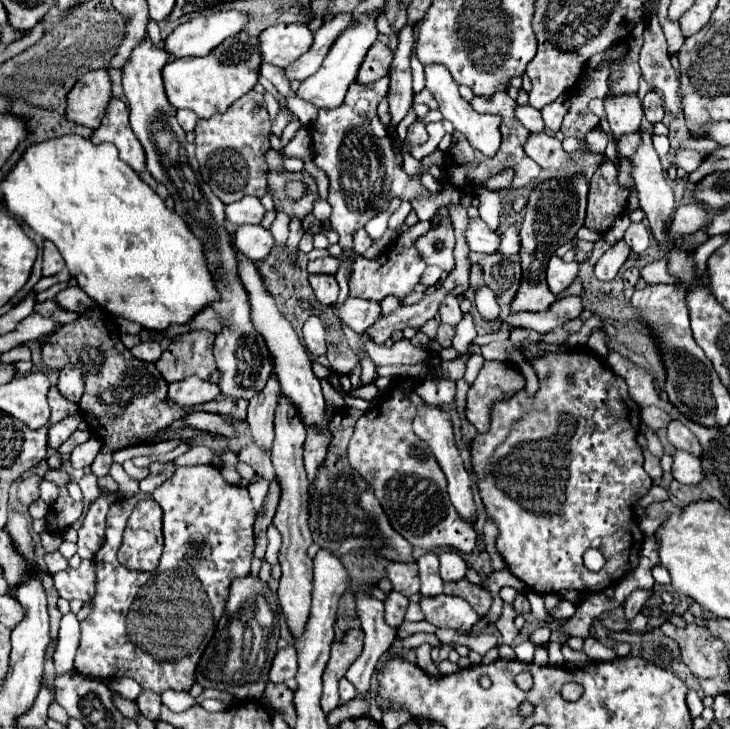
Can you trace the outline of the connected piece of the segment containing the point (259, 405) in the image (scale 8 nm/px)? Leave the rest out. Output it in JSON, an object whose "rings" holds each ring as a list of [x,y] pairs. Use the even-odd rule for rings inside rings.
{"rings":[[[271,370],[271,376],[269,376],[265,388],[249,400],[247,422],[251,424],[255,444],[261,446],[263,450],[271,448],[271,444],[273,444],[273,436],[275,436],[273,434],[273,418],[275,418],[275,408],[281,398],[279,394],[281,394],[279,378],[277,378],[275,370]]]}

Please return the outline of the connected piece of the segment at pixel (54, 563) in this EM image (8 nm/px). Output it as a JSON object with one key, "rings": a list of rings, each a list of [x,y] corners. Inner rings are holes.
{"rings":[[[53,552],[53,554],[45,554],[45,562],[47,562],[47,570],[49,574],[55,574],[59,570],[69,568],[69,560],[61,556],[61,552]]]}

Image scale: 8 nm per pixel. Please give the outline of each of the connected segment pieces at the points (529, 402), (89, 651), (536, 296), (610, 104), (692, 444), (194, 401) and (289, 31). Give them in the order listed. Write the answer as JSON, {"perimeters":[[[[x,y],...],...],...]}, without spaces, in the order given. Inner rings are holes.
{"perimeters":[[[[559,346],[557,352],[547,352],[547,356],[541,356],[537,360],[531,360],[533,370],[539,376],[541,388],[537,390],[535,396],[529,396],[523,390],[515,392],[511,398],[501,400],[495,404],[493,414],[491,414],[491,428],[485,434],[477,434],[475,440],[471,442],[471,472],[475,476],[477,488],[479,488],[479,496],[485,504],[485,512],[487,516],[497,524],[497,552],[503,556],[507,568],[521,580],[525,582],[529,588],[533,588],[539,594],[559,594],[561,590],[577,590],[577,592],[603,592],[605,588],[609,588],[611,584],[615,584],[619,578],[623,578],[627,572],[635,570],[639,564],[639,550],[643,546],[645,536],[641,534],[633,512],[631,512],[631,504],[635,498],[641,498],[649,486],[651,486],[651,478],[649,474],[643,470],[643,452],[637,444],[637,434],[639,434],[639,426],[641,426],[641,410],[639,406],[631,400],[629,392],[627,392],[627,384],[621,376],[617,376],[611,368],[605,366],[605,362],[583,348],[569,348],[569,346]],[[567,376],[573,376],[573,384],[567,382]],[[587,548],[597,548],[603,552],[603,556],[607,558],[607,564],[599,570],[599,572],[591,572],[583,566],[583,552]]],[[[183,466],[183,468],[177,468],[173,478],[169,478],[167,482],[163,482],[149,498],[155,498],[155,502],[163,508],[165,512],[165,548],[163,548],[163,558],[161,558],[161,564],[157,566],[155,572],[151,574],[137,574],[133,570],[127,570],[125,566],[121,566],[117,562],[117,550],[121,548],[121,532],[129,520],[129,514],[133,512],[133,508],[143,500],[143,492],[131,496],[131,498],[121,498],[117,500],[113,506],[111,506],[111,512],[107,514],[107,532],[105,532],[105,544],[101,546],[101,550],[97,552],[95,556],[95,566],[97,566],[97,594],[95,594],[95,600],[93,600],[93,610],[89,614],[89,618],[85,618],[81,622],[81,642],[79,642],[79,648],[77,648],[77,656],[75,656],[75,672],[81,674],[81,676],[87,676],[87,678],[97,678],[97,680],[111,680],[111,678],[119,678],[119,676],[129,676],[129,678],[135,678],[143,690],[153,690],[157,694],[163,694],[165,690],[177,690],[177,692],[187,692],[193,682],[195,682],[195,668],[197,668],[197,662],[205,650],[205,646],[209,644],[209,640],[213,638],[213,632],[217,628],[217,622],[221,618],[221,614],[225,612],[225,604],[227,604],[227,596],[229,596],[229,586],[235,578],[247,578],[249,572],[251,572],[251,560],[253,560],[253,548],[255,548],[255,542],[253,542],[253,522],[255,522],[255,510],[253,510],[253,504],[251,504],[251,498],[249,498],[249,492],[247,488],[241,488],[241,486],[235,486],[235,484],[227,484],[219,472],[219,468],[215,466]]],[[[553,178],[531,190],[527,202],[527,214],[521,226],[521,266],[523,280],[511,302],[511,312],[543,312],[557,298],[549,292],[545,282],[545,270],[549,258],[561,244],[575,238],[577,230],[585,222],[585,202],[587,202],[587,182],[583,178]]],[[[637,96],[605,98],[605,112],[615,142],[625,134],[639,132],[643,120],[643,106]]],[[[671,420],[667,426],[667,438],[675,448],[683,448],[689,450],[695,456],[701,456],[701,446],[699,440],[695,438],[695,434],[679,420]]],[[[185,378],[181,382],[169,384],[167,402],[173,406],[181,406],[181,408],[193,408],[193,406],[215,400],[219,394],[221,390],[217,384],[203,382],[199,378]]],[[[275,24],[259,34],[261,58],[275,66],[289,66],[311,48],[313,34],[307,24]]]]}

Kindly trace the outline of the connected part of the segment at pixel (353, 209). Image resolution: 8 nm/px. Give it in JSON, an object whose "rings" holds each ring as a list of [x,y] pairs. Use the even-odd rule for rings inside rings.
{"rings":[[[389,74],[375,84],[353,82],[343,104],[335,110],[319,110],[319,118],[313,122],[313,162],[329,178],[327,202],[333,208],[329,222],[341,238],[341,248],[351,248],[353,232],[363,228],[379,212],[387,210],[393,198],[413,202],[417,198],[431,196],[419,176],[411,176],[403,170],[401,162],[395,158],[387,126],[383,126],[377,116],[377,104],[387,94],[389,82]]]}

